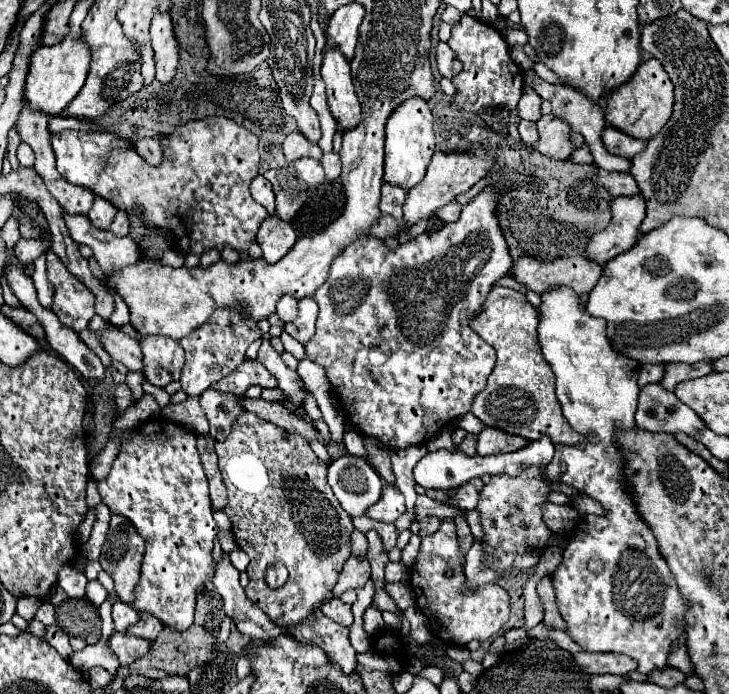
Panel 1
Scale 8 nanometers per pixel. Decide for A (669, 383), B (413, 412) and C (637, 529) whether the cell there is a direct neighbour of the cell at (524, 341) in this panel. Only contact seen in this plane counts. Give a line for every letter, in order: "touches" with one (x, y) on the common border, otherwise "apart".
A: apart
B: touches (486, 342)
C: touches (555, 390)

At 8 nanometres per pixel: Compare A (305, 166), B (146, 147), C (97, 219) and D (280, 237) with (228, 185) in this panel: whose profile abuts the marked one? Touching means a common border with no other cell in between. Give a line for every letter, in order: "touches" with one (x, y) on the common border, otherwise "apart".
A: apart
B: touches (146, 161)
C: touches (107, 201)
D: touches (259, 226)

